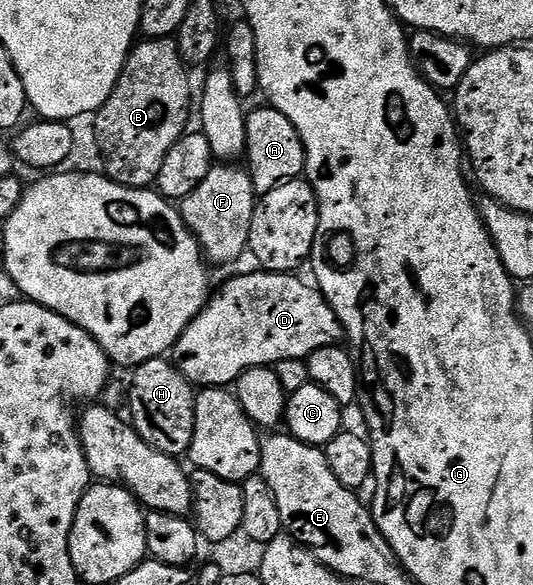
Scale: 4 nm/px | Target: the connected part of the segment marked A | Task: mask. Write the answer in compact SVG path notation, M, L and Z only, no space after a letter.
M273 107L265 108L251 108L246 115L248 139L244 161L247 161L245 164L254 184L255 194L258 195L280 187L285 181L299 180L306 171L306 152L300 139L300 131L292 127L292 119L288 119L288 115L280 115L280 111Z

